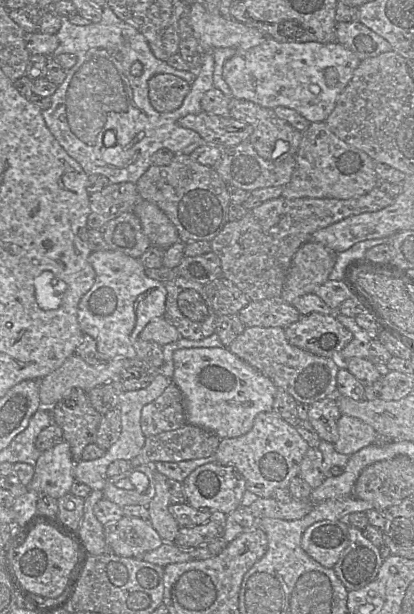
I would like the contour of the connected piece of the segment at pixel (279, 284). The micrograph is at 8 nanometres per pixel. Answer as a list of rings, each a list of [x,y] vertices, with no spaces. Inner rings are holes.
[[[378,186],[368,193],[350,198],[297,198],[282,196],[262,202],[237,221],[228,221],[211,241],[222,267],[222,276],[234,283],[250,301],[281,297],[286,275],[296,251],[316,231],[342,219],[365,212],[379,211],[393,203]]]

